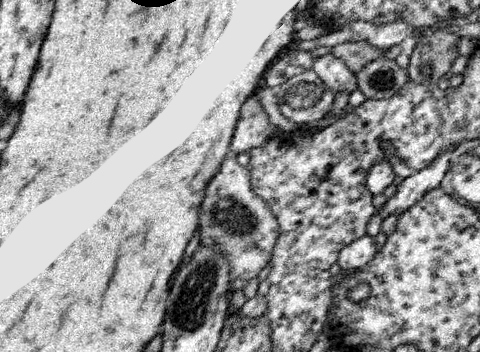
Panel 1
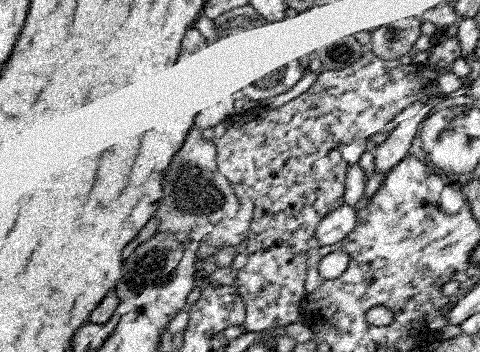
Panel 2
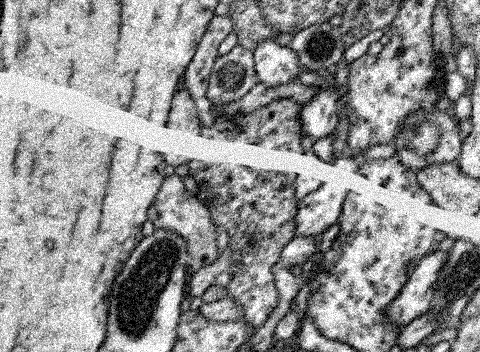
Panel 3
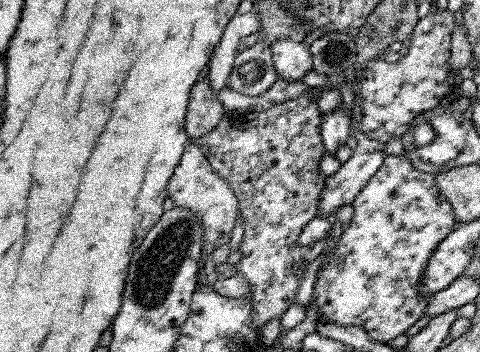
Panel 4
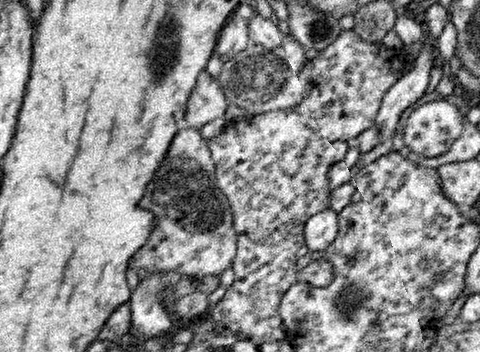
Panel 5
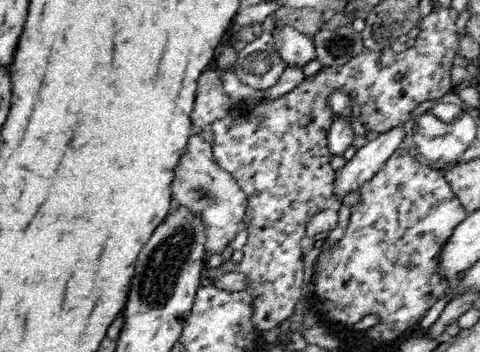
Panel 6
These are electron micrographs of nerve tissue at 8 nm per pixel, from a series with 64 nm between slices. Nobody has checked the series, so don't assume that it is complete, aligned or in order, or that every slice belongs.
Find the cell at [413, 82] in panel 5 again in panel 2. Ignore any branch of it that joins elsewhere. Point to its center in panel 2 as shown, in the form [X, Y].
[399, 142]

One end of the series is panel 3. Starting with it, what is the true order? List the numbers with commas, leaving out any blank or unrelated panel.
3, 4, 6, 1, 2, 5

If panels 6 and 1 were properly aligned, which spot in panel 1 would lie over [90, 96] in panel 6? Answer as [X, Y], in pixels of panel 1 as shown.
[97, 118]

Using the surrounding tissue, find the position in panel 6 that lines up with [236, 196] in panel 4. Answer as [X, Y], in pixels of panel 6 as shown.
[242, 191]

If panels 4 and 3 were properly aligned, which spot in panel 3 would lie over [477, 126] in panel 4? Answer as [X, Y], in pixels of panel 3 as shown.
[460, 122]

